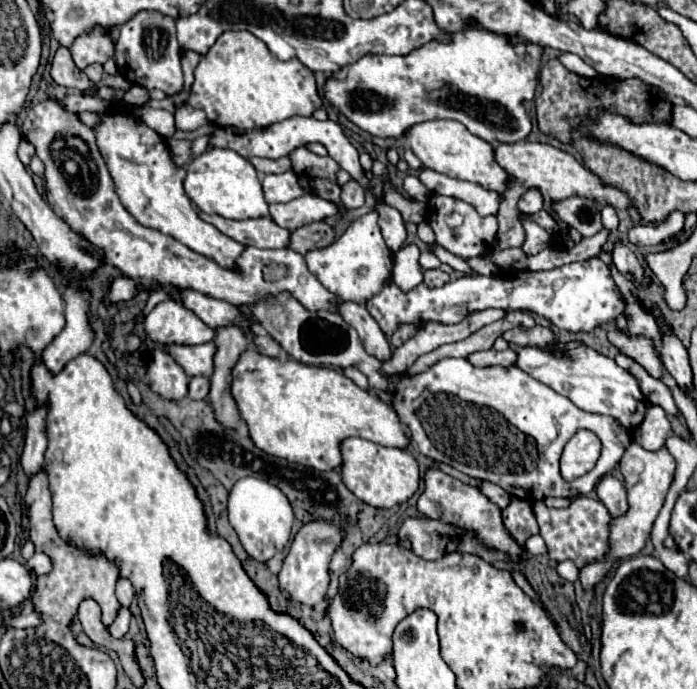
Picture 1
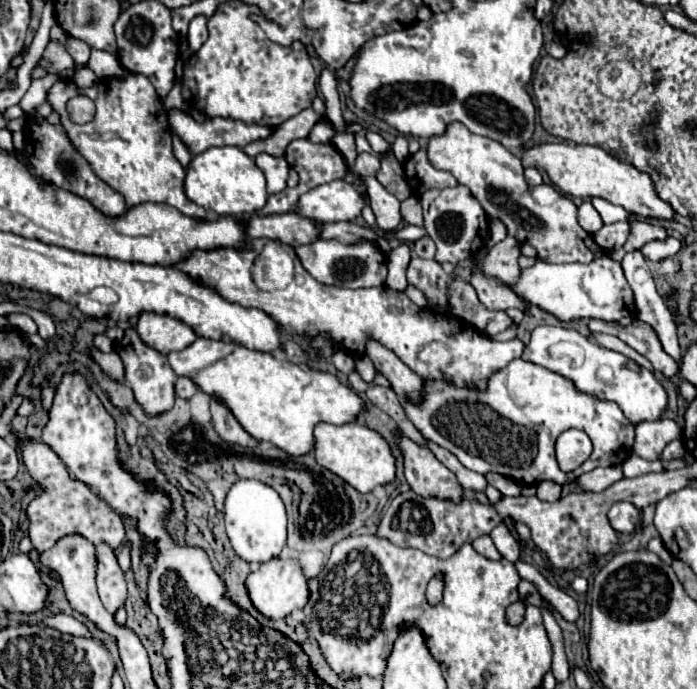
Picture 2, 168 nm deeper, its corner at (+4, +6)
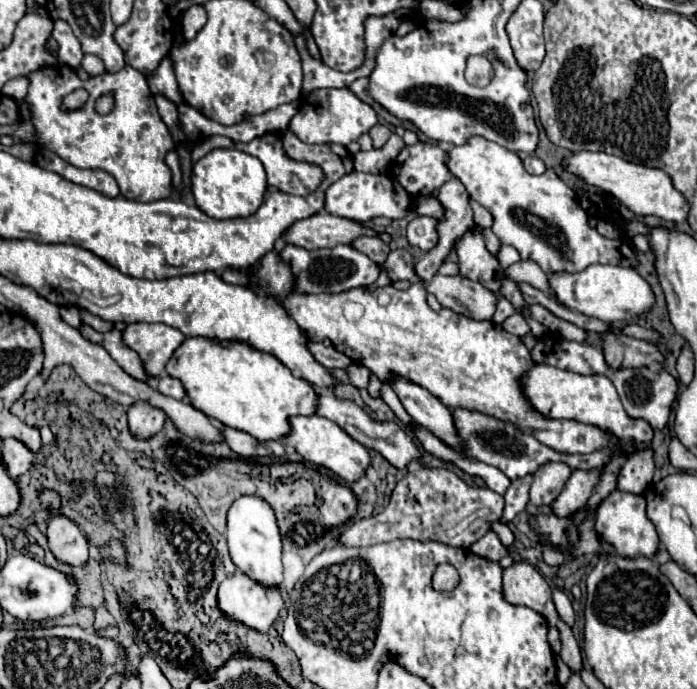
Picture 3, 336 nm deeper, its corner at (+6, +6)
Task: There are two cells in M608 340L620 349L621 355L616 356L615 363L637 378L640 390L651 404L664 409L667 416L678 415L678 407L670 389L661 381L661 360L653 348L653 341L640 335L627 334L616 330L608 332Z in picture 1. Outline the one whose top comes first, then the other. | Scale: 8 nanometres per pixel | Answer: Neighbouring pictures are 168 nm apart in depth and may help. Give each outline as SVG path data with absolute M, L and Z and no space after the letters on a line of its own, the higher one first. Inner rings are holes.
M616 330L608 332L608 340L620 349L621 354L631 357L636 363L642 365L651 377L662 378L662 361L658 358L657 352L653 348L653 341L650 341L650 338Z
M625 354L616 356L615 363L637 378L640 390L645 394L651 404L660 405L667 416L672 415L676 417L678 415L679 410L672 397L672 392L664 385L661 379L651 377L642 365L639 365L634 359L631 359L631 357Z

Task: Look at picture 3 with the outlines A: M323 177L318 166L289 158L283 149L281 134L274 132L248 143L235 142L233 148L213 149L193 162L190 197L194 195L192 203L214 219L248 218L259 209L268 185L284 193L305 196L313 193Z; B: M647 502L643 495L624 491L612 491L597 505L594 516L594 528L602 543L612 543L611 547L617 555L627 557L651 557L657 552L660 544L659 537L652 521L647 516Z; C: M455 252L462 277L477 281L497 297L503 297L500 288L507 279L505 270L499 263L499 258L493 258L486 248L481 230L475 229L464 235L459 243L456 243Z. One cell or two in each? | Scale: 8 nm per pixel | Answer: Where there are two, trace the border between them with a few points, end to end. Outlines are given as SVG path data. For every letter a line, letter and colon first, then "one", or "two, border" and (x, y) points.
A: two, border (233, 148), (248, 152), (261, 162), (266, 174), (267, 185)
B: one
C: one

